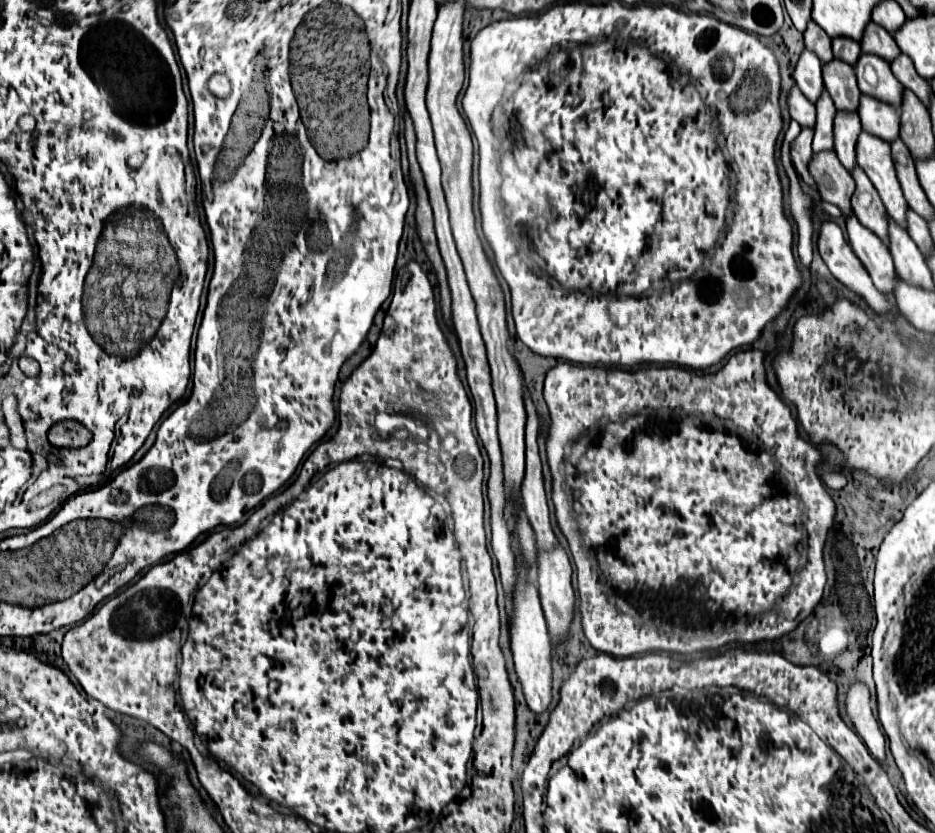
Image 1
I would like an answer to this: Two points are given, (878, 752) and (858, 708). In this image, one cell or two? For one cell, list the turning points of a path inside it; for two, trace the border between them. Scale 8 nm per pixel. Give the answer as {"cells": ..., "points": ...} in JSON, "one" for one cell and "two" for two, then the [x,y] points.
{"cells":"one","points":[[866,730]]}

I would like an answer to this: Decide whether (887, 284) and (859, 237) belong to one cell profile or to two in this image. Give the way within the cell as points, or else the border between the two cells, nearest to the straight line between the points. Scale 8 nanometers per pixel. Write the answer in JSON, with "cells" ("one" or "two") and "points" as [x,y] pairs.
{"cells":"one","points":[[878,281],[879,266]]}

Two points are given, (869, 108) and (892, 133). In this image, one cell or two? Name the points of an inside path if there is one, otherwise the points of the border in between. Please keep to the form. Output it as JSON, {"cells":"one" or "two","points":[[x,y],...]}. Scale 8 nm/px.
{"cells":"one","points":[[877,129]]}

